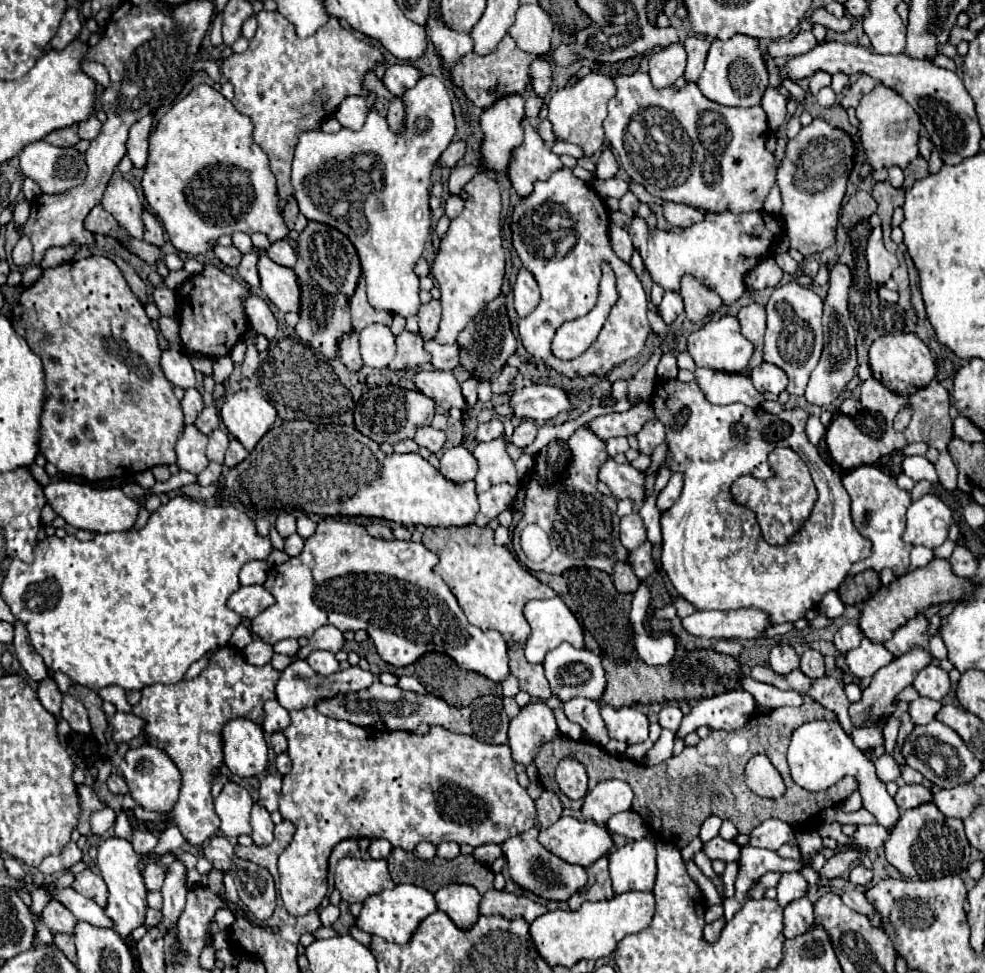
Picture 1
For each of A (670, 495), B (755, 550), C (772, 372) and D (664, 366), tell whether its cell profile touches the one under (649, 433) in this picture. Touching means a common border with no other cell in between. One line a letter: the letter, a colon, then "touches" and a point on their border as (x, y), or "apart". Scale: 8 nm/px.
A: apart
B: touches (664, 426)
C: apart
D: apart

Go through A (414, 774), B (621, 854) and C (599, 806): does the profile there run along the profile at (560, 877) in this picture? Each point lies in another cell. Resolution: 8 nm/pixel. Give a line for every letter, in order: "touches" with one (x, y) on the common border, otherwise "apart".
A: touches (517, 833)
B: apart
C: apart

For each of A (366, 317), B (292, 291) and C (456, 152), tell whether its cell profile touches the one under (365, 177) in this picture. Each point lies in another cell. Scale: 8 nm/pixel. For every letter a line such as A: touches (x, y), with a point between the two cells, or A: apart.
A: touches (368, 300)
B: apart
C: touches (443, 151)

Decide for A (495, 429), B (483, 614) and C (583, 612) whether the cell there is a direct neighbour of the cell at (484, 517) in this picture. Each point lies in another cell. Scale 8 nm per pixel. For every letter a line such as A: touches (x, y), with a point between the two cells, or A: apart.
A: apart
B: touches (479, 525)
C: apart

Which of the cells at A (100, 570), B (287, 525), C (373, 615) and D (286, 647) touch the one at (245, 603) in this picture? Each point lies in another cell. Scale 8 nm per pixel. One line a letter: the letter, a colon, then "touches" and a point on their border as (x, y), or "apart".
A: touches (234, 609)
B: apart
C: touches (269, 605)
D: apart

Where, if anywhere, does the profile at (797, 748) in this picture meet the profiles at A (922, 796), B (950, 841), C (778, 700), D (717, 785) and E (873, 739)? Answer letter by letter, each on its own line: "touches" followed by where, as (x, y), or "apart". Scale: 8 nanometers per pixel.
A: touches (896, 804)
B: touches (895, 822)
C: apart
D: touches (789, 767)
E: touches (856, 745)

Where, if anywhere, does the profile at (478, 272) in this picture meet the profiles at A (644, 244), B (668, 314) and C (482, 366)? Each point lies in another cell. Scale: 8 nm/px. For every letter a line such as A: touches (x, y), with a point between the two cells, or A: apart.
A: apart
B: apart
C: touches (477, 315)

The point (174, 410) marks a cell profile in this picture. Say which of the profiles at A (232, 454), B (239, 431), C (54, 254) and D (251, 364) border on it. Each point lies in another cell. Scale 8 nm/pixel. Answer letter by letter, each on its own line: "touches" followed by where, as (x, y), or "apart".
A: apart
B: apart
C: touches (57, 265)
D: apart

